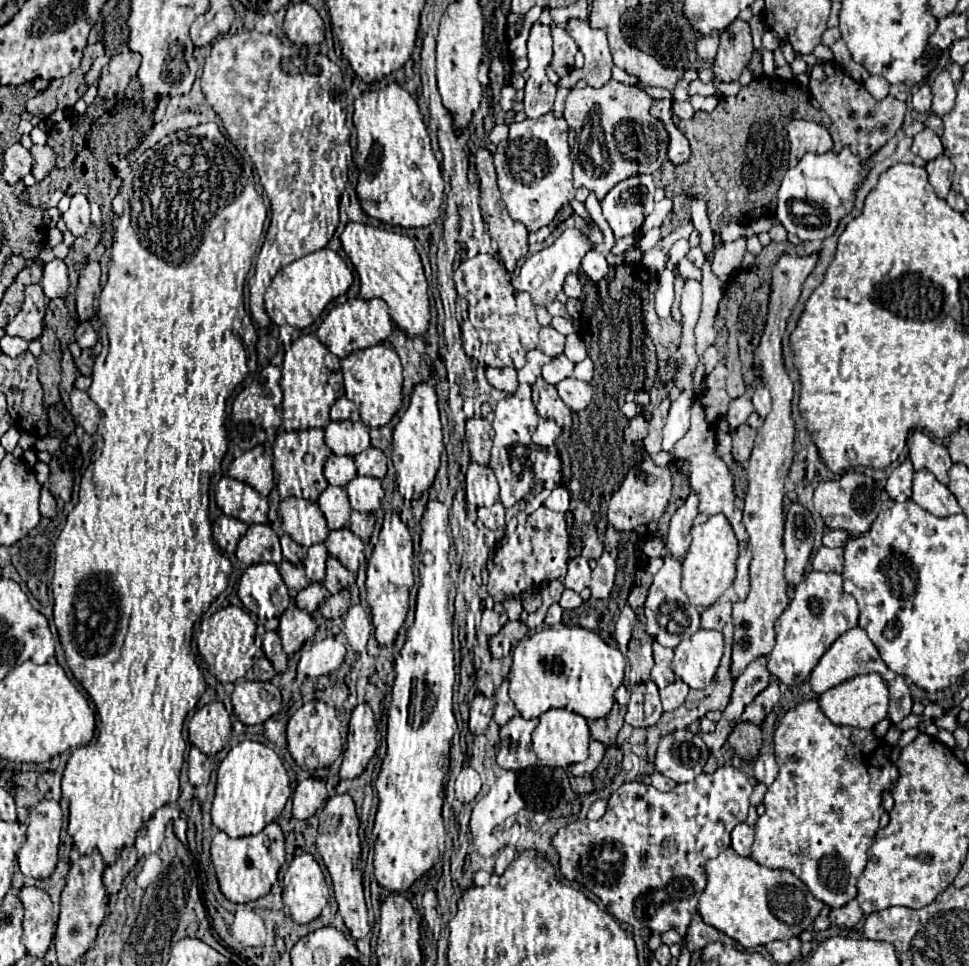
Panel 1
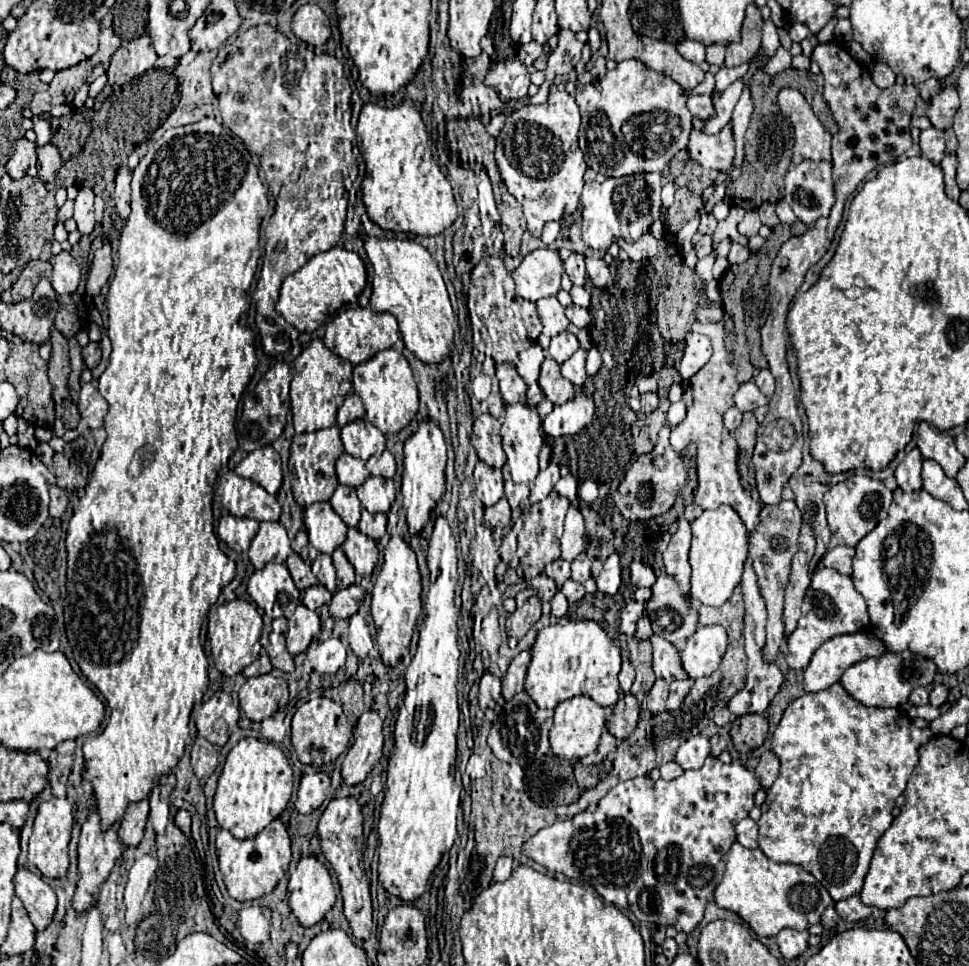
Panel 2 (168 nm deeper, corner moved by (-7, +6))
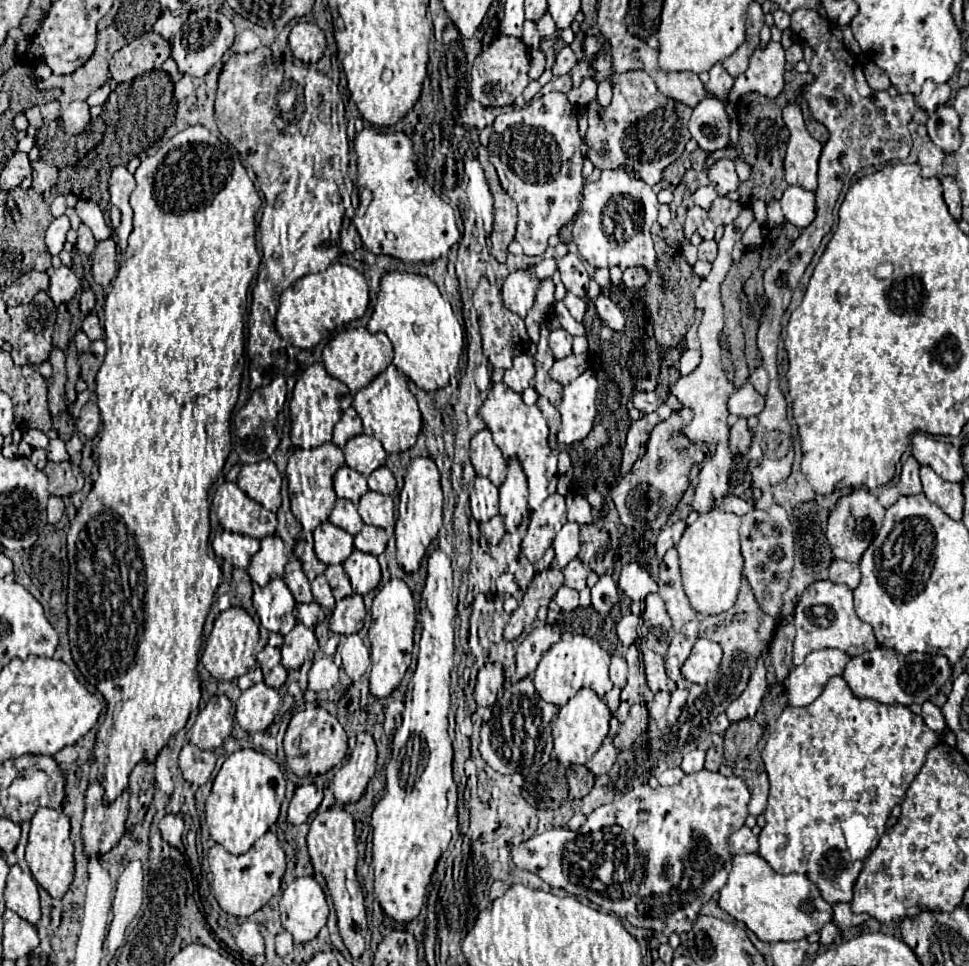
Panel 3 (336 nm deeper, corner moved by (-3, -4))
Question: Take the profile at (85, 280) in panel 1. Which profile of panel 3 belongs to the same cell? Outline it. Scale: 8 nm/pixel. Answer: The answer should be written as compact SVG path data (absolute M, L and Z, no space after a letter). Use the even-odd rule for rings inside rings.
M107 238L97 242L93 254L93 278L97 284L107 286L117 274L117 246L111 238Z

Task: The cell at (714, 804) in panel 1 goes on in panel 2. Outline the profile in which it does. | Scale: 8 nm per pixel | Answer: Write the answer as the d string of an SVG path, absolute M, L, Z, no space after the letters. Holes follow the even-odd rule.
M709 756L699 770L685 770L671 782L655 782L641 776L617 784L599 802L595 812L579 812L571 820L555 822L539 830L523 844L523 854L547 870L561 872L573 882L591 884L607 902L633 912L637 920L675 926L677 930L691 934L703 920L705 904L723 878L725 868L721 864L721 856L735 842L735 824L741 822L755 806L753 798L759 788L759 778L745 766L723 764L715 756ZM695 866L707 866L713 872L695 872Z

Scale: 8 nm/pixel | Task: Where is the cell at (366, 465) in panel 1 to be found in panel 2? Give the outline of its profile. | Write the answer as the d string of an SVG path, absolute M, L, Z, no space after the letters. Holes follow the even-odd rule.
M383 450L381 454L373 454L367 460L367 470L373 476L383 476L383 478L393 478L395 474L395 458L389 450Z

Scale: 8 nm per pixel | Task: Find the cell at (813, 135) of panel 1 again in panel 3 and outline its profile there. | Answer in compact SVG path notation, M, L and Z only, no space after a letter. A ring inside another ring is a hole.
M787 104L783 120L791 132L785 154L785 180L789 186L801 186L805 190L817 188L817 162L821 144L807 132L801 108Z

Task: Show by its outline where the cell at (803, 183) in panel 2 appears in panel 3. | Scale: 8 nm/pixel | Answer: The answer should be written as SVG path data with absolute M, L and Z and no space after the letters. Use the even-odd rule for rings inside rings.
M789 186L781 198L785 220L797 228L805 228L815 218L815 194L799 186Z

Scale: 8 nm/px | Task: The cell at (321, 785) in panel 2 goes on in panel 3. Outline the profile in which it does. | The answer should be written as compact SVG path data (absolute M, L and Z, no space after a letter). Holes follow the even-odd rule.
M303 784L295 790L295 796L289 802L289 812L287 820L291 824L303 824L311 812L319 808L323 800L323 790L317 788L315 784Z

